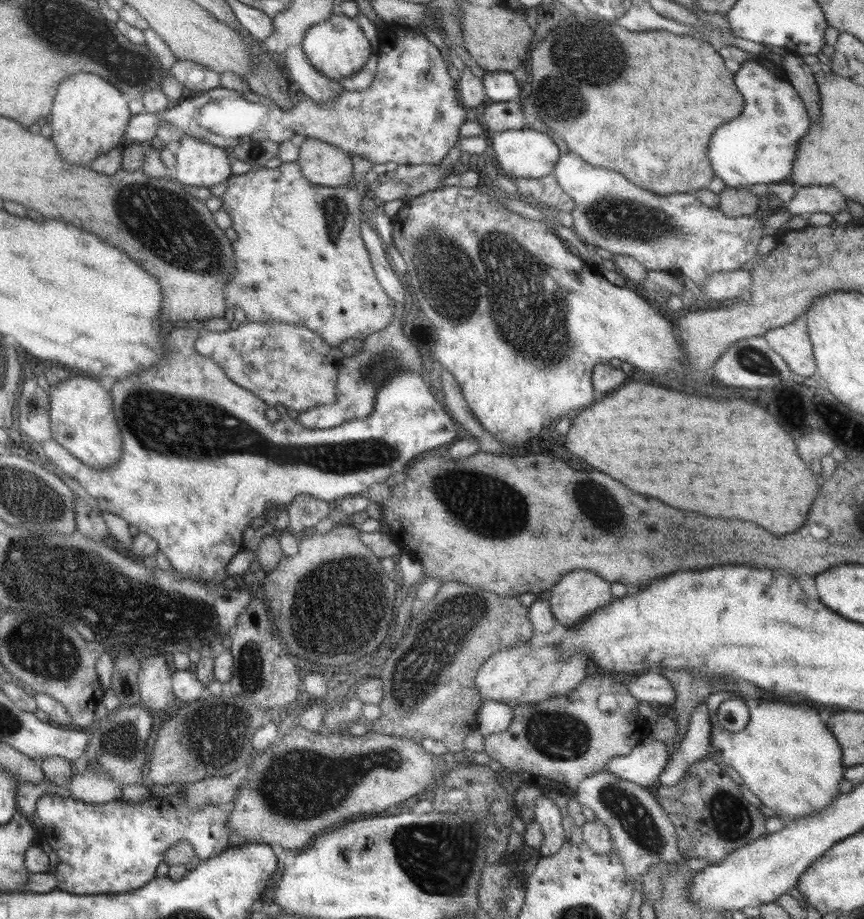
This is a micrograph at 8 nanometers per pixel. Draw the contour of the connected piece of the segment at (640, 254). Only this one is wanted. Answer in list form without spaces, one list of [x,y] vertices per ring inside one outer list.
[[[571,151],[558,156],[552,175],[573,204],[570,210],[572,231],[591,250],[599,246],[611,254],[624,254],[634,258],[647,270],[661,270],[687,276],[697,287],[705,285],[706,278],[715,272],[731,272],[745,262],[755,260],[757,244],[763,236],[762,221],[754,215],[728,217],[718,208],[701,204],[691,193],[669,195],[651,194],[627,182],[621,174],[605,168],[593,168]]]

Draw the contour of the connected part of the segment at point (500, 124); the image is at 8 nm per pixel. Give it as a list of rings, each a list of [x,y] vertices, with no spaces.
[[[487,102],[481,114],[480,122],[490,134],[503,130],[519,130],[523,124],[523,114],[519,102]]]

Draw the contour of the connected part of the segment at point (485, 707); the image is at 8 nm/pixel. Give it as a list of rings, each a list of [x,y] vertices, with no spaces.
[[[486,700],[476,712],[476,729],[485,737],[505,730],[513,718],[513,709],[496,700]]]

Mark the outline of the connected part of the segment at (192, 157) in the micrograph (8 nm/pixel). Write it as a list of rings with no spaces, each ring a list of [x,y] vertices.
[[[181,135],[176,144],[173,178],[183,186],[213,188],[232,174],[225,149]]]

